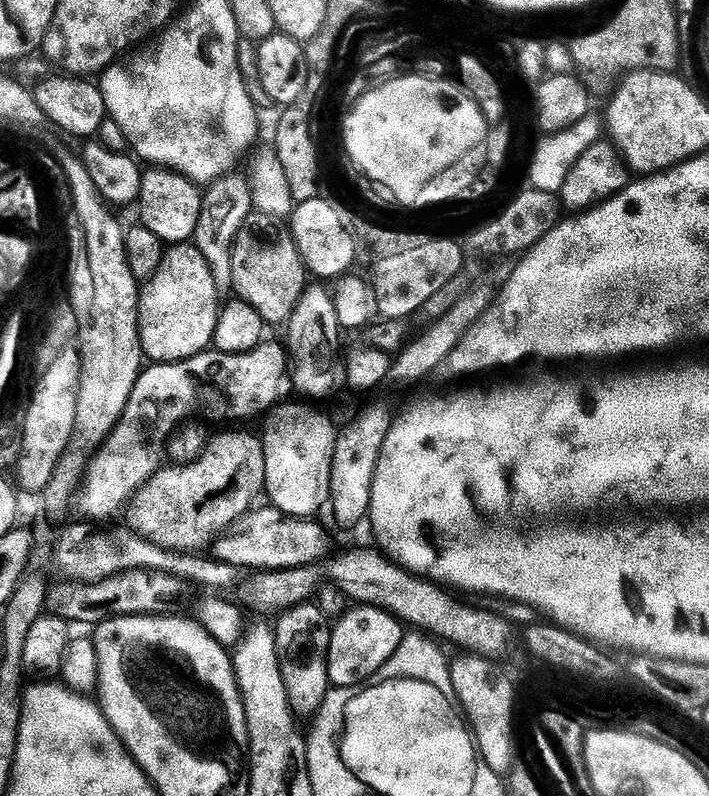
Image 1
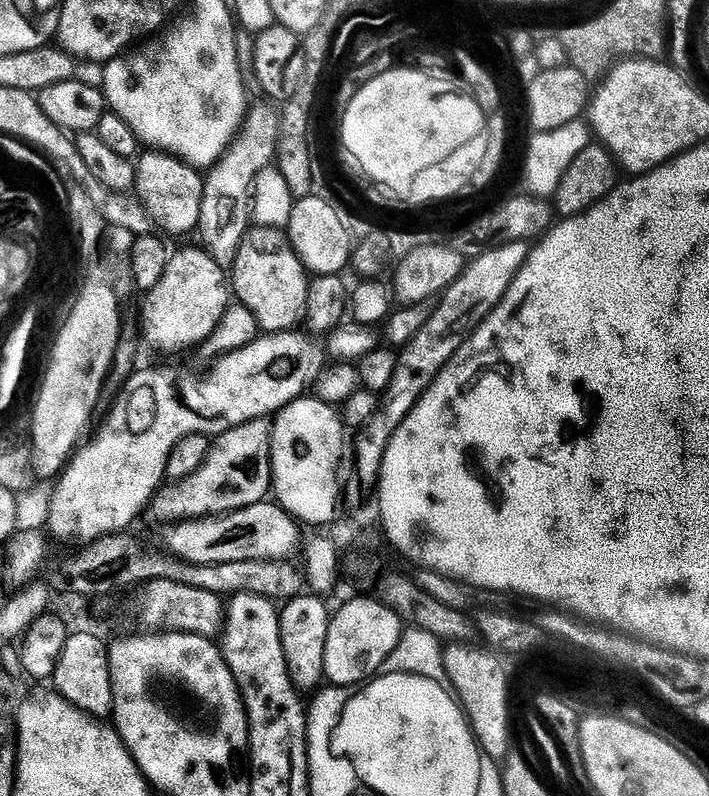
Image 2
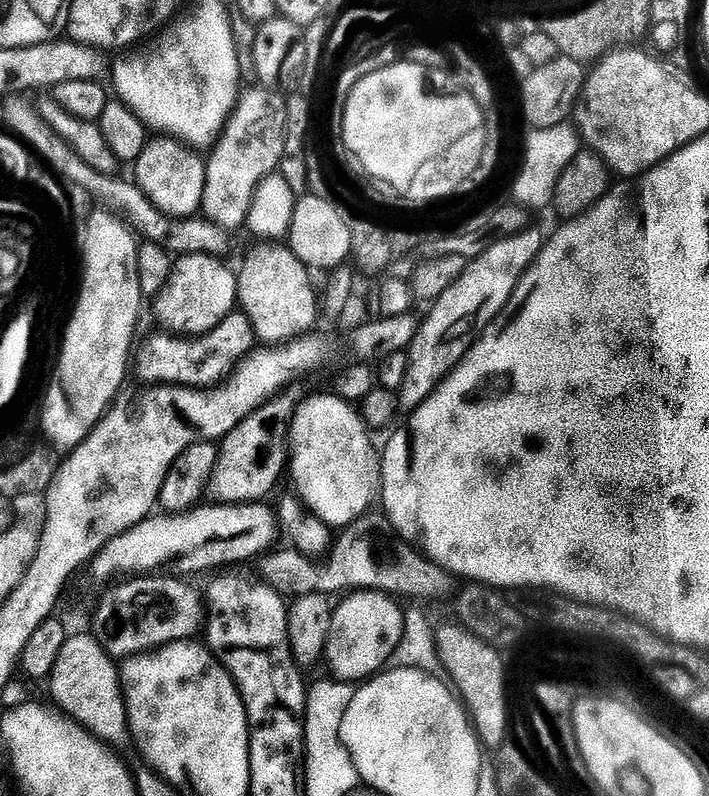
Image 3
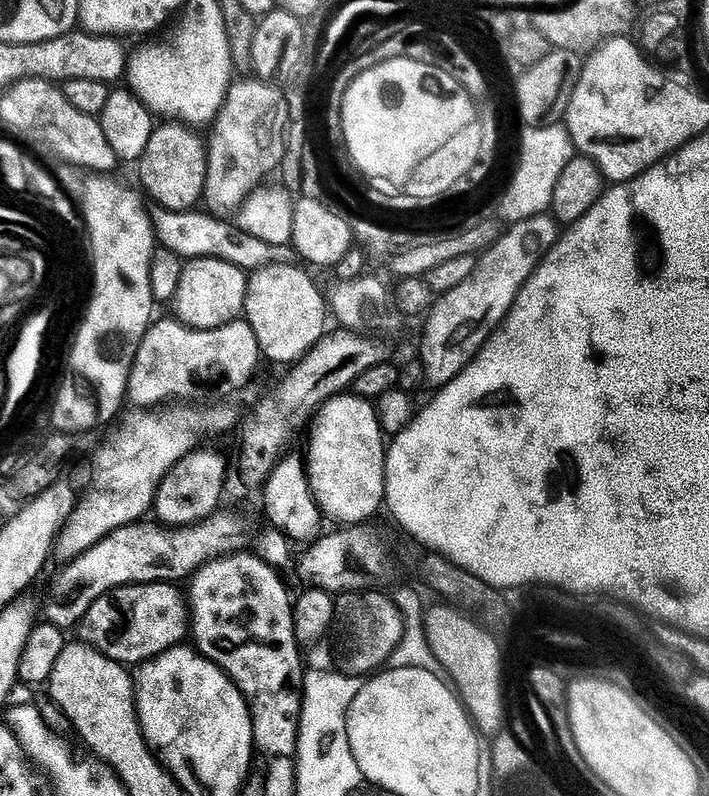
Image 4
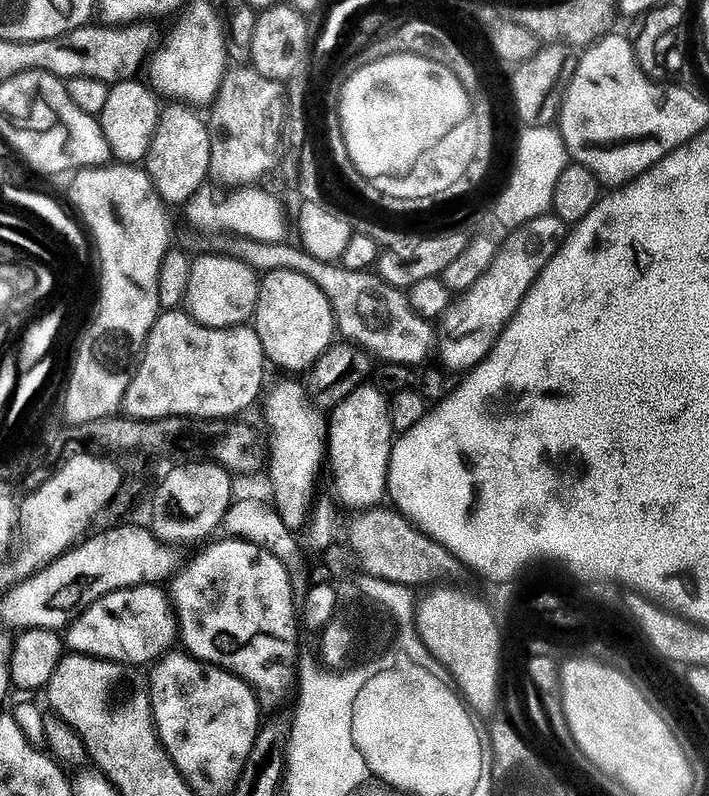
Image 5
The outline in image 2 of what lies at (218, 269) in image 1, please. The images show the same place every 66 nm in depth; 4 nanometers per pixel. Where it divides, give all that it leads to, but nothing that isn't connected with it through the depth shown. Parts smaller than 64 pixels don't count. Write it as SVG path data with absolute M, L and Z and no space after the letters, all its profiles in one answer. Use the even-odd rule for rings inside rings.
M267 103L251 109L246 129L225 152L223 159L207 173L202 198L202 214L198 225L199 243L223 270L230 270L238 258L242 238L254 216L254 185L256 175L276 159L276 143L280 137L280 117L277 109ZM265 104L265 105L264 105ZM248 128L248 130L247 130ZM249 220L249 221L248 221Z

